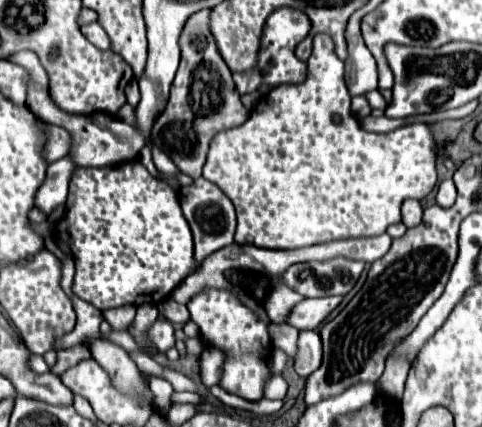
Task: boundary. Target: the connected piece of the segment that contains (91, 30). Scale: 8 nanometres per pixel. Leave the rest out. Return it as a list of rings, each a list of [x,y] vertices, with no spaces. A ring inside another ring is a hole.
[[[98,22],[82,26],[82,34],[101,50],[110,50],[110,38]]]

